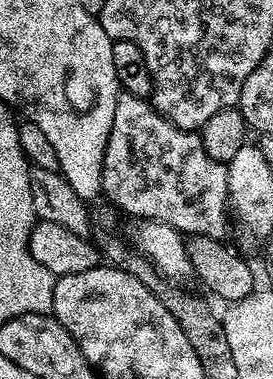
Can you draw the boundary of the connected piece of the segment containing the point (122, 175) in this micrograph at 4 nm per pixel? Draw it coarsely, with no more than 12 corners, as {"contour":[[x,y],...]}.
{"contour":[[119,94],[102,195],[135,220],[225,240],[226,164]]}

